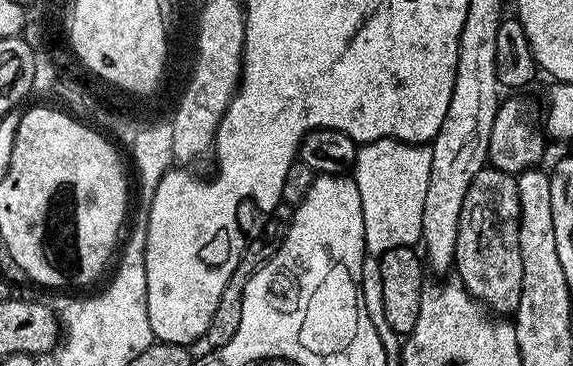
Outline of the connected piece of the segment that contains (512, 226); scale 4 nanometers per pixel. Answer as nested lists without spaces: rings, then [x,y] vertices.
[[[485,167],[476,175],[473,183],[469,183],[465,207],[461,207],[454,272],[459,272],[457,280],[466,287],[471,297],[499,315],[510,314],[519,305],[523,282],[519,246],[520,211],[516,178],[494,167]]]

